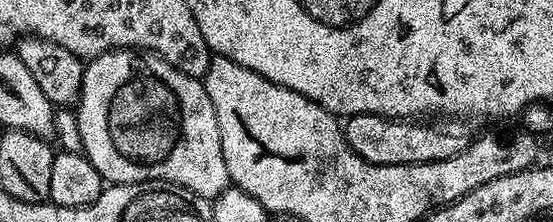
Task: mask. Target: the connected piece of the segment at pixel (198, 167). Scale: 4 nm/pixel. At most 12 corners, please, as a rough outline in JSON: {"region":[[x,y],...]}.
{"region":[[118,48],[74,111],[109,185],[230,186],[203,79]]}

